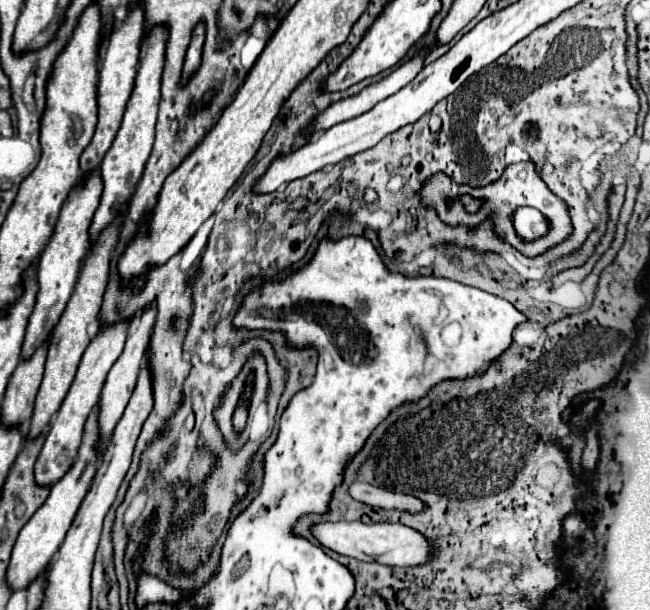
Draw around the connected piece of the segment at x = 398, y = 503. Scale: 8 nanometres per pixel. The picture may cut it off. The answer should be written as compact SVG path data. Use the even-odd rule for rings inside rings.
M354 482L350 486L350 496L358 502L384 510L402 510L410 514L418 514L418 510L422 510L422 502L418 502L418 498L410 494L394 494L392 490L376 488L366 482Z

